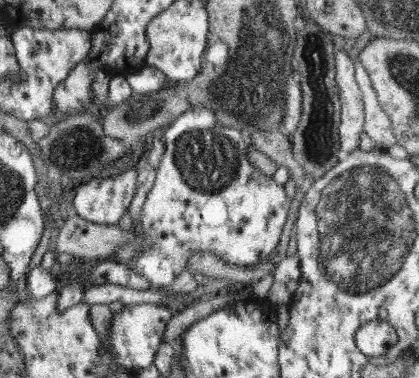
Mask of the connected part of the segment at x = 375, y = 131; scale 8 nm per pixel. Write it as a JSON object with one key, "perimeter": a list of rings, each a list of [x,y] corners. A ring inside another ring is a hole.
{"perimeter":[[[356,58],[354,60],[354,79],[358,83],[364,102],[365,123],[363,131],[374,141],[376,148],[387,151],[397,143],[392,123],[386,112],[380,107],[365,67]]]}

